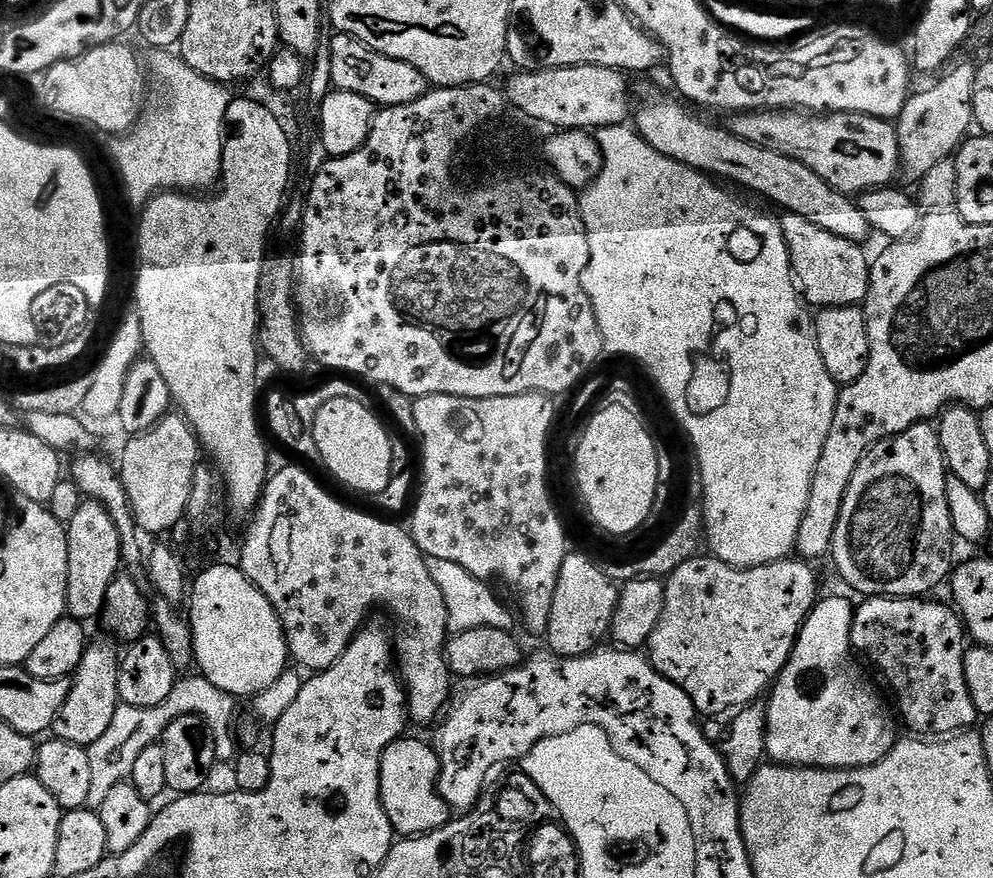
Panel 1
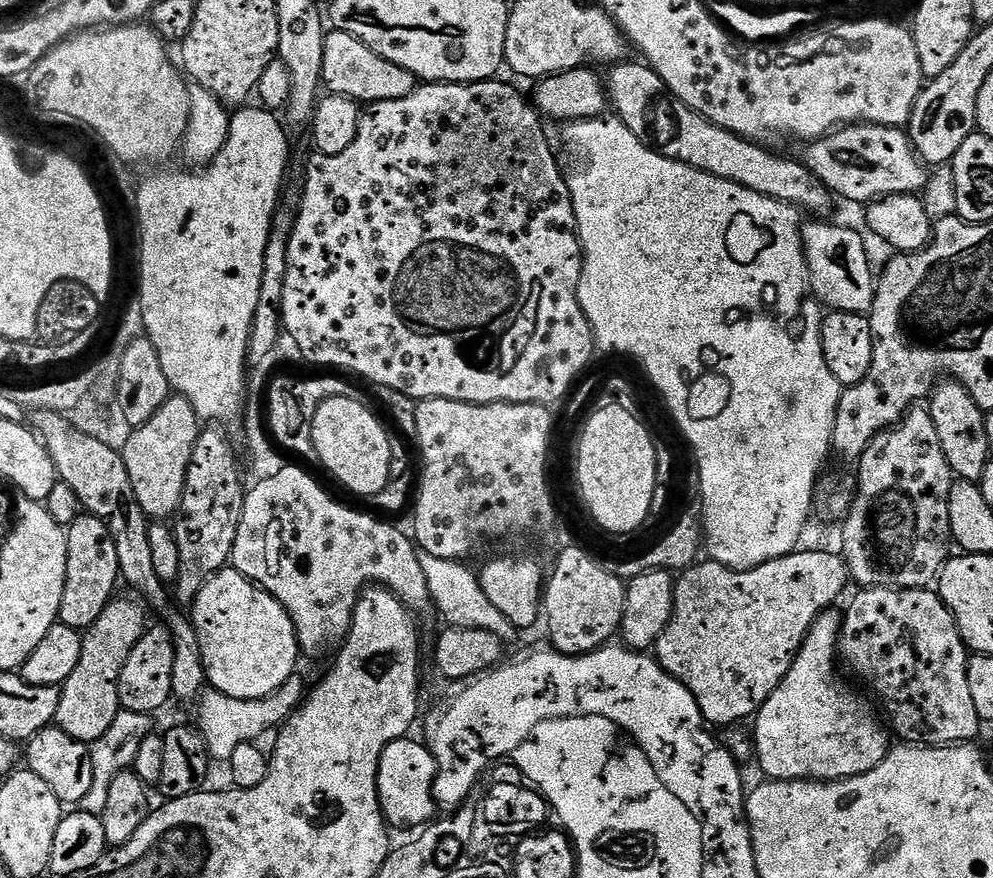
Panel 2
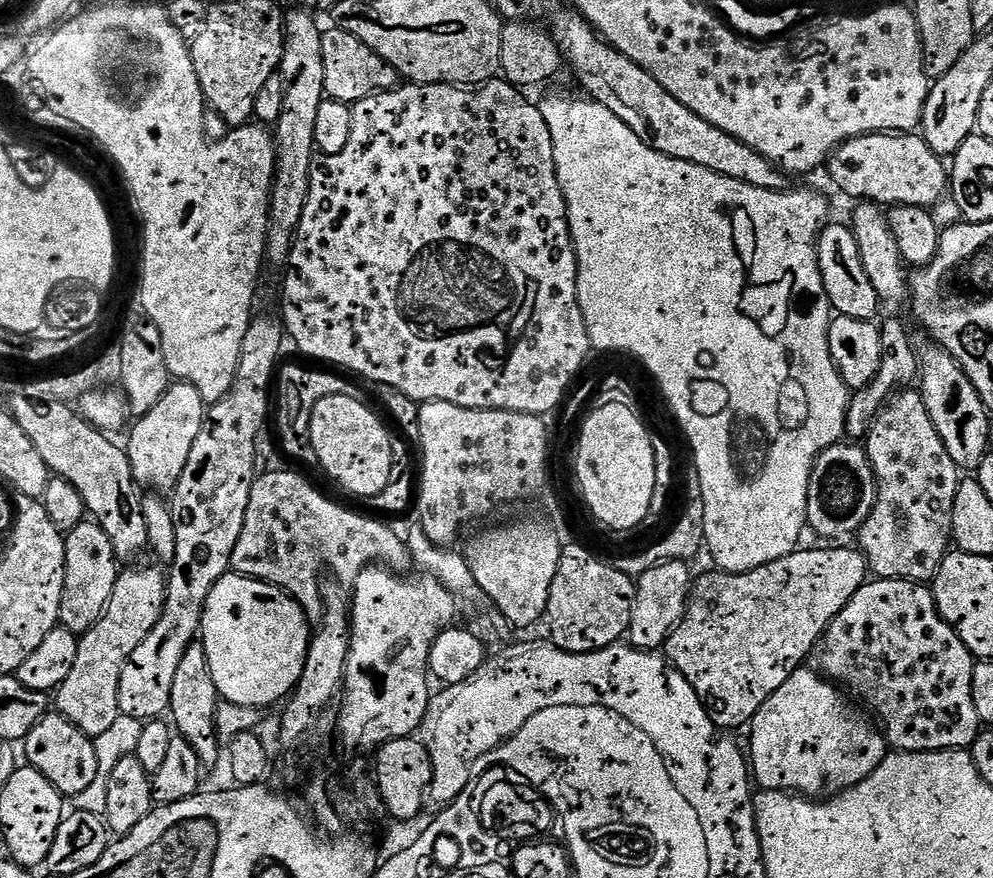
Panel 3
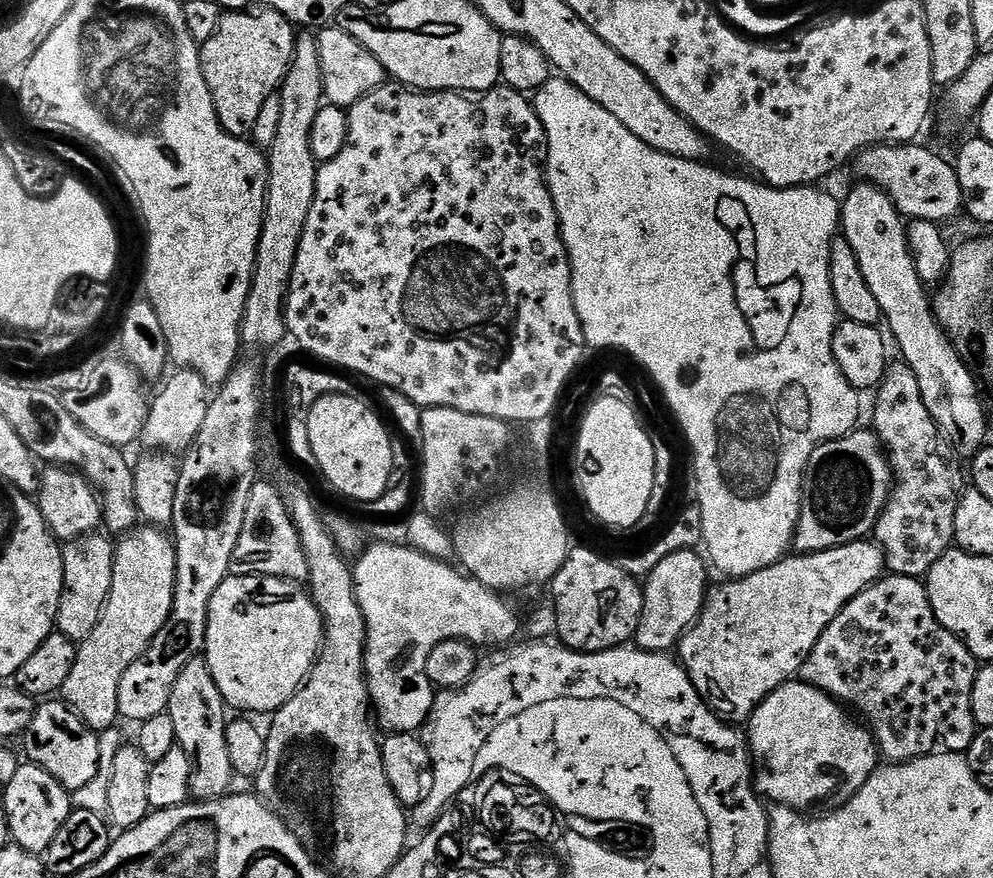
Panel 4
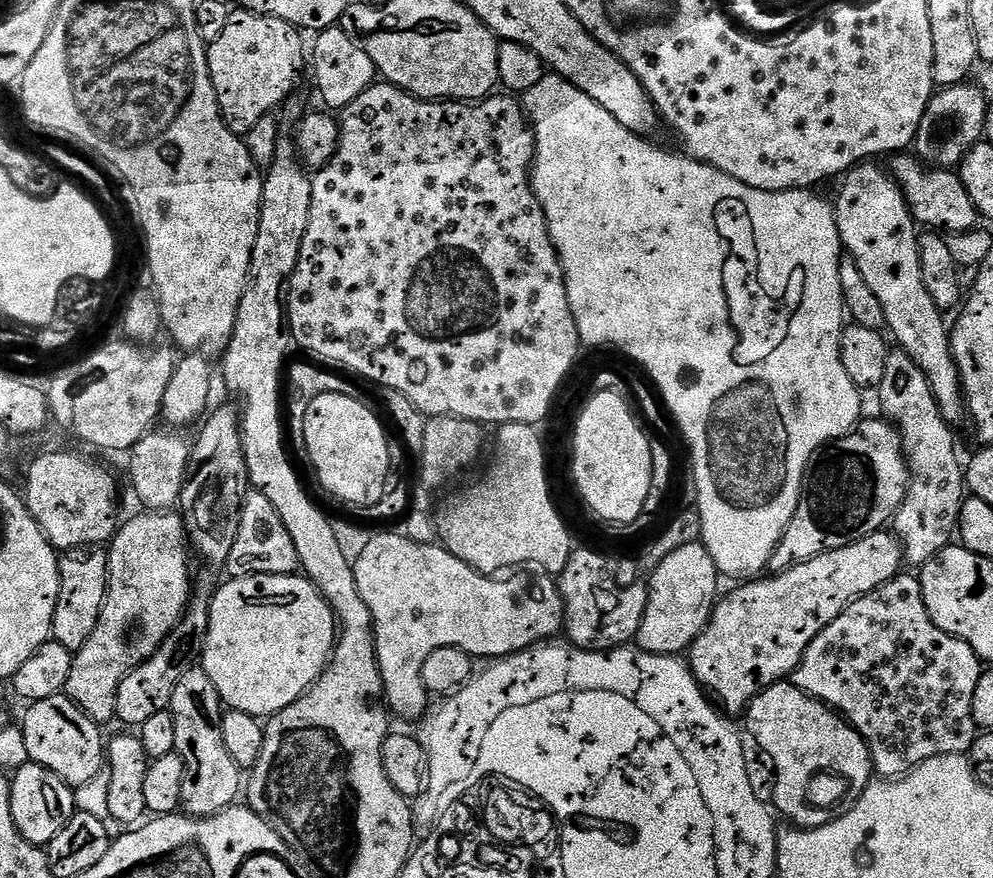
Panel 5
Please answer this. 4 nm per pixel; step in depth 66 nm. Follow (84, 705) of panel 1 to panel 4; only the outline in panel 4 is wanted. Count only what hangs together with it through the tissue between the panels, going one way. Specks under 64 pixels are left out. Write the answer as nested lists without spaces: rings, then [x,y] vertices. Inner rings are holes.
[[[140,526],[127,533],[121,544],[115,545],[114,578],[110,582],[108,604],[104,608],[98,626],[94,626],[94,634],[79,641],[76,650],[74,670],[70,670],[70,678],[66,678],[62,689],[63,703],[99,734],[107,728],[117,727],[121,719],[118,710],[118,686],[122,682],[122,674],[147,650],[148,644],[154,642],[158,630],[166,626],[166,618],[170,618],[170,610],[176,597],[176,545],[167,531],[156,526]]]

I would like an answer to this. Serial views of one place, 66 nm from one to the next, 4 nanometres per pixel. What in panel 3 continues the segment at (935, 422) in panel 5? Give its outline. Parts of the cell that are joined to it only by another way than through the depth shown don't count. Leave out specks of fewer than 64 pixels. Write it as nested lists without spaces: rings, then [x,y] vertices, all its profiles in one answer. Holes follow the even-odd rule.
[[[901,390],[881,408],[869,427],[866,451],[876,475],[876,501],[870,518],[860,527],[858,548],[868,559],[868,571],[881,580],[931,581],[954,544],[952,515],[962,470],[954,458],[946,454],[946,446],[942,438],[938,438],[934,422],[930,422],[926,402],[919,391]]]

